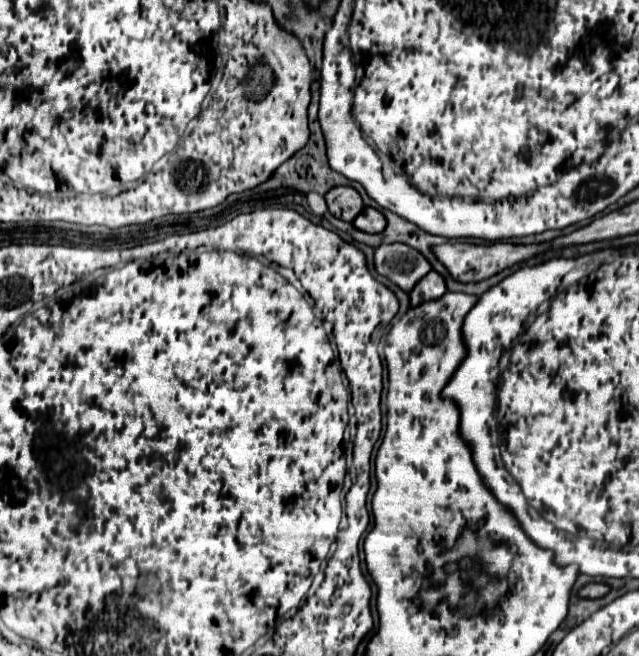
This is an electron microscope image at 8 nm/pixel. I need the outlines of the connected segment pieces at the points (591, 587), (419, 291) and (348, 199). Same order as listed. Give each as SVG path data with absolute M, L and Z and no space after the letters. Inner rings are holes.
M586 584L580 592L578 592L578 596L582 596L582 598L600 598L600 596L604 596L608 592L608 586L606 584Z
M428 272L416 286L414 290L410 292L410 304L412 306L418 306L422 302L428 302L428 300L436 300L440 298L442 294L446 292L446 284L442 280L442 276L438 276L438 272Z
M350 186L332 188L326 194L326 204L328 204L328 210L334 216L342 218L344 222L352 222L358 216L358 212L364 208L360 194Z

